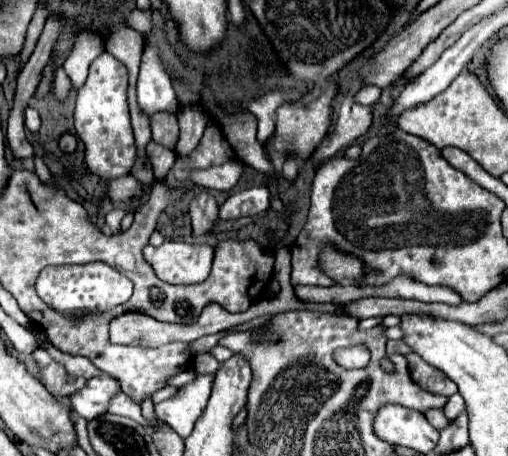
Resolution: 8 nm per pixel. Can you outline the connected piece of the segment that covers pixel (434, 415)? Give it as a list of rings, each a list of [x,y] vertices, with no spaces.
[[[432,407],[432,409],[428,409],[428,411],[424,413],[424,415],[426,415],[426,419],[430,421],[430,425],[432,425],[432,427],[436,427],[438,431],[440,431],[440,429],[444,429],[444,427],[446,427],[446,425],[450,423],[450,421],[448,421],[448,419],[444,417],[444,413],[442,413],[442,409],[436,409],[436,407]]]

